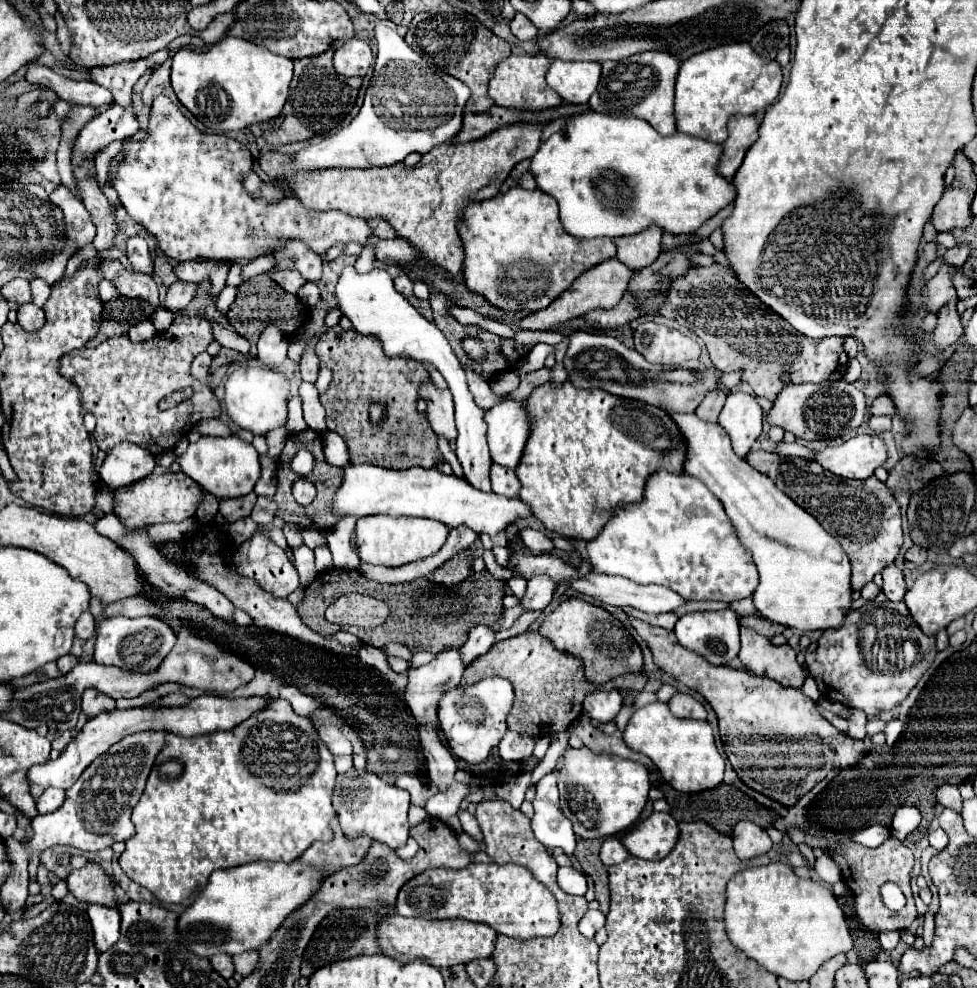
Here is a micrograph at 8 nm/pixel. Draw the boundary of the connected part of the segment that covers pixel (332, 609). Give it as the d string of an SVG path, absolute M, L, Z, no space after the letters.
M359 593L339 597L325 611L327 621L337 623L341 627L345 625L377 627L385 623L387 615L389 615L389 607L383 601L377 601L373 597L365 597Z

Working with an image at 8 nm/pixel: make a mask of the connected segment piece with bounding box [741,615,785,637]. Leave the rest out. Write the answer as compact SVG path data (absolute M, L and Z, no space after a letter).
M747 615L747 617L741 619L741 623L743 623L745 627L755 629L757 633L761 633L761 635L765 635L765 637L773 637L773 635L785 631L785 627L781 627L781 625L777 625L777 623L771 623L771 621L767 621L767 619L763 619L763 617L757 617L757 615Z

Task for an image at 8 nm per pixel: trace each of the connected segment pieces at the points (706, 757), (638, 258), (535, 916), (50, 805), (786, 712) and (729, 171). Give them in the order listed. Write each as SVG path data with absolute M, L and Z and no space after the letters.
M655 701L639 707L623 731L623 741L629 749L647 755L657 765L663 779L677 791L699 793L713 789L723 781L725 763L715 747L711 725L707 721L677 719L671 715L667 703Z
M649 227L637 235L615 239L617 259L633 271L653 263L661 253L661 229Z
M471 863L465 869L425 869L409 879L397 895L395 911L403 917L451 919L461 917L493 927L497 933L527 941L533 937L551 937L559 931L559 909L553 893L519 865Z
M47 787L43 791L43 795L37 799L37 811L39 813L49 813L55 811L57 807L61 807L65 801L65 791L63 789L55 789L55 787Z
M629 617L629 621L651 649L655 665L689 689L701 693L713 707L727 759L747 787L785 807L793 807L793 803L809 793L827 771L851 767L865 755L863 741L839 733L799 689L785 689L775 681L757 677L745 669L715 667L699 653L679 645L673 631L653 627L635 617Z
M733 115L729 119L729 139L723 143L723 157L719 161L719 173L731 181L747 149L759 139L759 119L755 115Z

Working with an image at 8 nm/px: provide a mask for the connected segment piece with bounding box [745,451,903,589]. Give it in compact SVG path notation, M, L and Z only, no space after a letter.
M749 451L745 455L745 461L763 475L771 477L771 481L785 495L789 495L799 507L811 513L827 529L827 533L841 543L853 565L853 589L863 589L863 585L873 581L873 577L887 565L891 565L899 555L899 549L903 545L901 509L893 493L877 477L869 477L865 481L849 481L825 471L815 461L799 457L779 457L765 451Z

